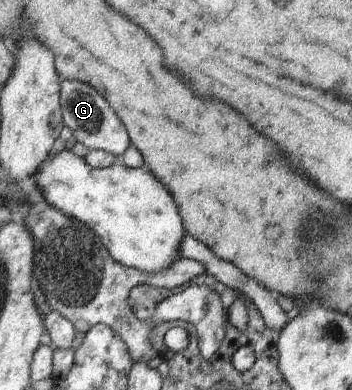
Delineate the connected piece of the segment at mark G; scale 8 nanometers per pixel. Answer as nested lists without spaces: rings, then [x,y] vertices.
[[[61,79],[59,83],[60,105],[62,108],[63,125],[72,130],[72,133],[78,142],[89,150],[102,150],[115,155],[121,159],[124,151],[130,145],[128,133],[116,113],[99,93],[96,93],[90,85],[81,81]]]

